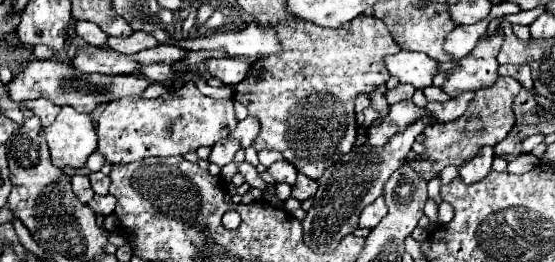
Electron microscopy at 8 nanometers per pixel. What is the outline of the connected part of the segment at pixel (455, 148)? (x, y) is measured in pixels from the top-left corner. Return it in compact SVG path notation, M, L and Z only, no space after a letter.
M498 77L498 81L486 89L480 89L474 99L470 101L466 113L458 117L452 123L440 123L434 127L424 129L424 147L426 151L418 155L416 159L408 159L410 167L422 175L422 179L430 181L442 173L446 165L456 165L460 167L462 163L468 163L478 155L478 151L486 145L494 147L500 143L512 129L514 125L514 113L512 113L512 103L518 95L522 85L514 77Z

